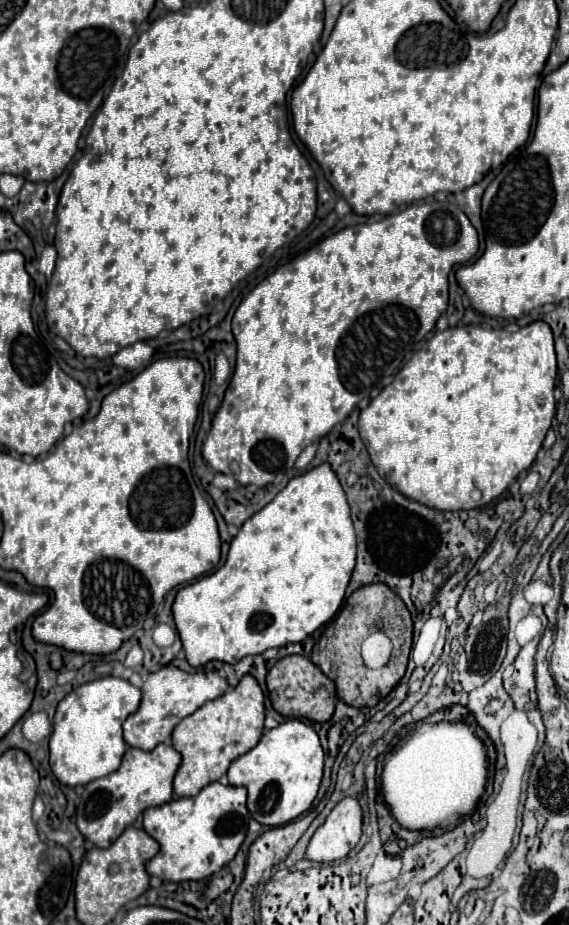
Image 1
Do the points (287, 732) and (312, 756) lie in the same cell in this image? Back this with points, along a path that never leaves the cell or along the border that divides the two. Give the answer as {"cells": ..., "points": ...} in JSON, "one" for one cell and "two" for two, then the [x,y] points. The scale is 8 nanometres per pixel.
{"cells":"one","points":[[288,750]]}

